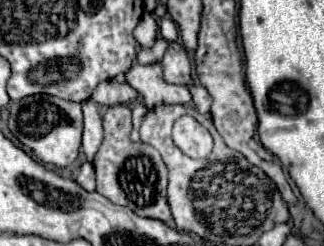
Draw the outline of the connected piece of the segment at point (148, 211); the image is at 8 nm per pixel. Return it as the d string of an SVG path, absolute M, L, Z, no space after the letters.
M123 105L109 107L103 115L103 143L99 151L93 157L95 167L95 179L97 187L95 191L105 195L115 205L129 207L139 217L159 219L167 225L171 223L169 215L169 203L165 199L165 187L167 187L167 171L161 155L157 155L157 149L145 145L145 143L133 143L129 139L131 133L131 109Z

